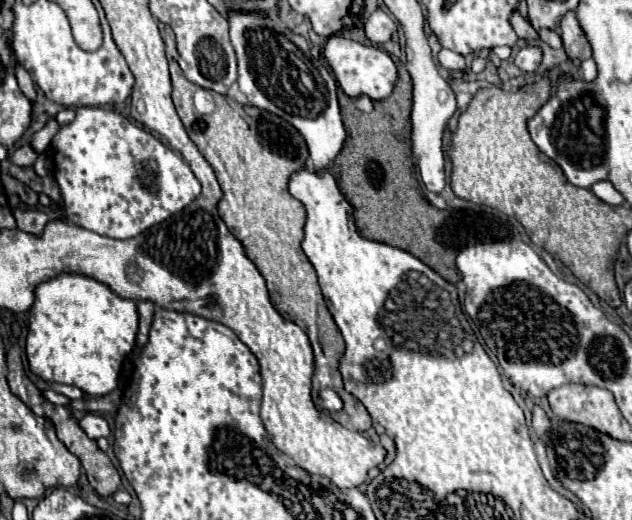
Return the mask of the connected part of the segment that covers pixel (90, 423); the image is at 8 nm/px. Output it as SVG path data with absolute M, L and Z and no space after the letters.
M86 413L80 419L80 425L86 431L86 435L92 437L92 439L100 439L100 437L108 437L110 435L110 427L108 427L106 419L102 415L98 415L98 413Z

